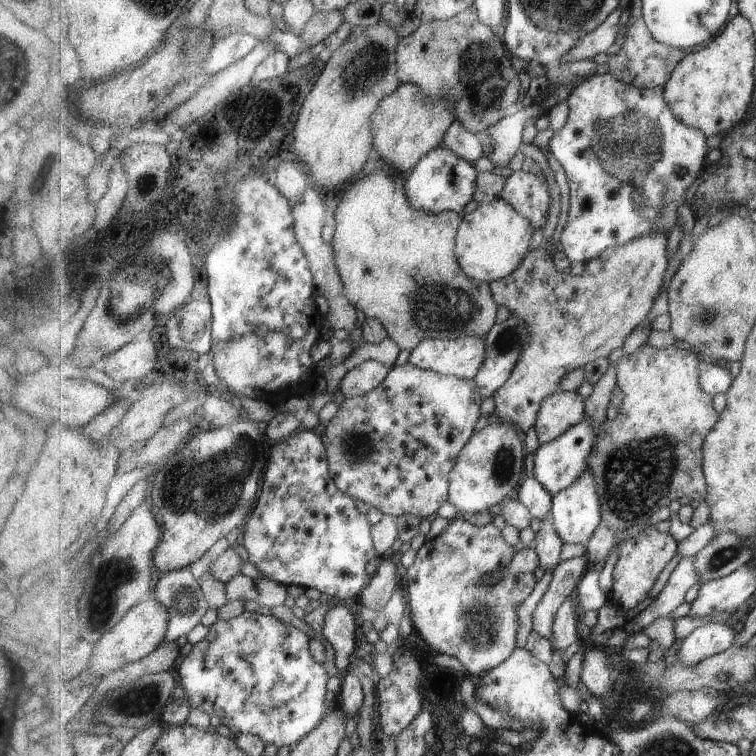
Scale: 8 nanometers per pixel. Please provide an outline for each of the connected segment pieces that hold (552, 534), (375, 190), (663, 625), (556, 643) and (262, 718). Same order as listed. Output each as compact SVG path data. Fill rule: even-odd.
M552 514L541 521L535 541L534 549L539 555L540 568L544 572L555 572L555 568L561 564L561 548L563 548L565 541L561 540L561 536L555 530Z
M383 165L381 169L376 169L373 173L360 176L353 182L349 183L349 188L339 201L333 202L337 206L333 206L335 211L335 220L337 220L337 228L335 228L332 246L335 250L335 264L337 270L344 282L344 293L353 303L357 310L361 310L368 318L375 318L381 321L385 330L389 333L388 338L392 338L402 350L412 351L417 348L425 339L443 339L444 341L459 340L461 336L477 336L477 338L486 337L489 331L495 326L497 320L497 301L494 299L490 283L472 279L467 276L456 255L456 238L460 230L463 216L455 211L447 211L441 214L431 214L431 212L423 212L411 206L405 187L397 184L397 178L400 175L394 171L392 167Z
M671 616L659 618L655 620L651 626L644 628L644 634L651 640L649 644L649 661L657 662L657 660L669 661L670 658L666 652L677 644L677 634L675 634L676 620Z
M569 596L560 610L556 612L553 623L553 638L551 638L552 650L567 650L573 642L579 640L579 624L581 617L577 611L577 600Z
M245 611L241 616L233 618L233 620L218 619L214 625L209 628L207 636L195 643L192 650L187 656L182 658L182 663L178 666L178 674L180 683L182 684L186 694L188 695L189 703L198 709L201 709L211 716L217 716L221 719L222 724L226 725L230 730L232 736L241 733L251 733L265 741L265 744L273 744L278 748L282 746L289 746L290 749L295 748L305 736L311 734L315 728L319 728L321 720L331 712L331 708L327 706L327 680L329 674L325 670L323 664L317 662L316 657L311 652L312 638L306 632L303 626L293 626L285 624L280 618L275 615L262 615L257 612Z

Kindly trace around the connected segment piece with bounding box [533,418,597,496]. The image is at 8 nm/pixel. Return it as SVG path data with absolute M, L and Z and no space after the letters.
M586 418L583 422L570 428L557 440L542 444L536 450L534 456L534 477L555 496L563 490L573 486L589 467L589 456L597 442L597 429L593 428L593 422Z

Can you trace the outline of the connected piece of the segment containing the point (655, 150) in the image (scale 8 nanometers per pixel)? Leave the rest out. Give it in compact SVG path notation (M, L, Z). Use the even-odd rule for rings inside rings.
M611 73L596 74L592 78L579 84L571 96L566 100L570 106L570 115L567 124L561 130L555 131L554 137L549 142L550 152L554 155L556 160L561 164L566 176L568 177L568 185L570 190L568 210L568 218L566 226L563 228L559 238L562 250L567 253L569 260L572 263L582 262L587 263L593 258L597 258L601 252L605 252L609 247L620 247L629 241L653 234L653 232L663 232L663 234L670 234L671 228L678 224L677 208L681 204L685 204L687 190L692 186L695 180L699 179L701 170L705 169L707 163L707 153L710 151L707 146L707 136L697 128L687 126L685 122L681 122L675 114L673 109L669 108L669 103L665 102L664 87L642 89L617 80Z

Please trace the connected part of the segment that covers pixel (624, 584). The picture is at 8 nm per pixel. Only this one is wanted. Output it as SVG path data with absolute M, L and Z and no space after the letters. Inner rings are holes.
M648 524L643 531L625 539L620 545L618 561L613 571L613 586L609 593L610 601L619 610L635 610L643 600L649 598L651 588L659 580L659 574L678 553L678 540L671 533L659 532L655 525Z

